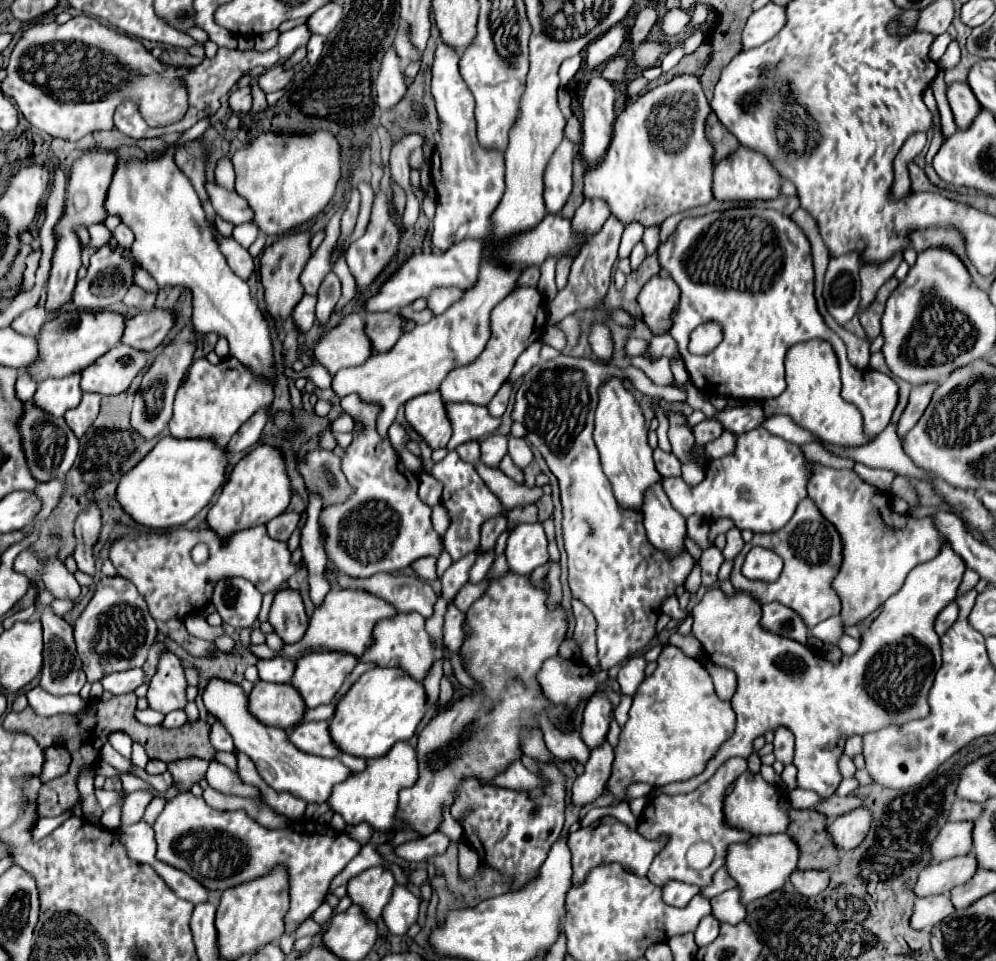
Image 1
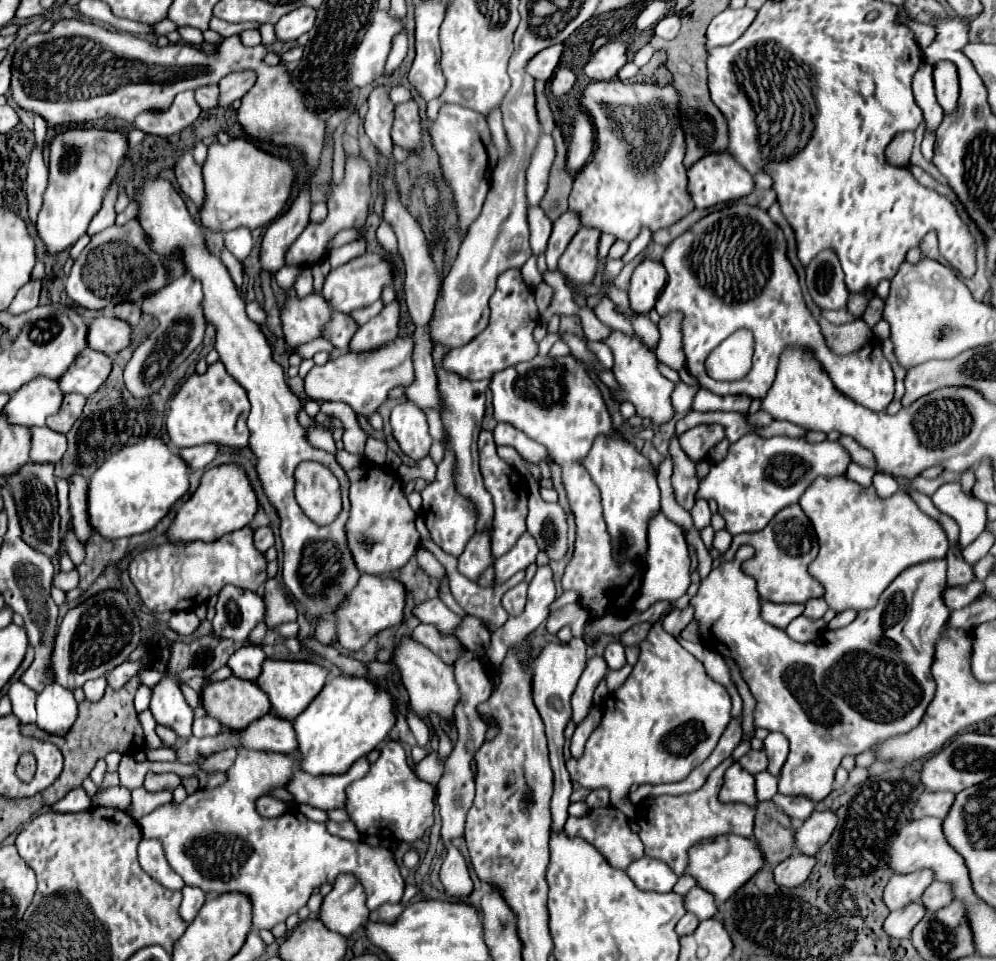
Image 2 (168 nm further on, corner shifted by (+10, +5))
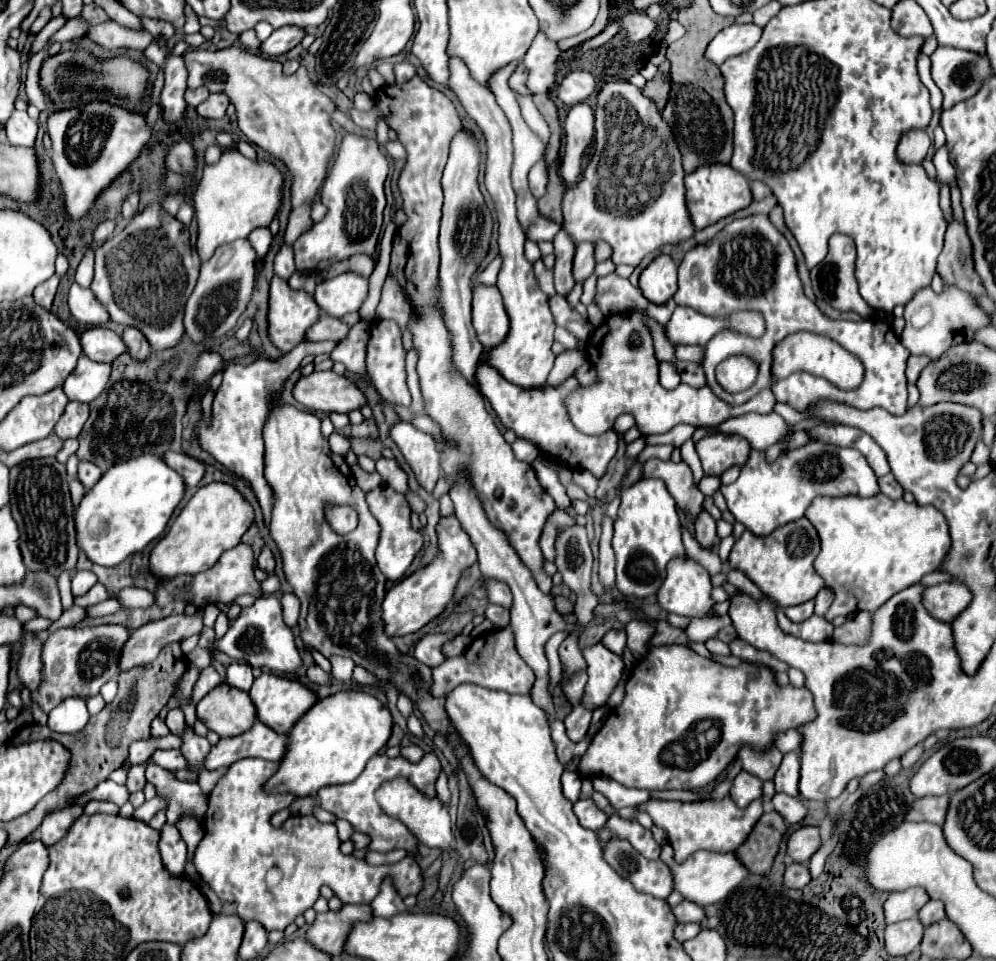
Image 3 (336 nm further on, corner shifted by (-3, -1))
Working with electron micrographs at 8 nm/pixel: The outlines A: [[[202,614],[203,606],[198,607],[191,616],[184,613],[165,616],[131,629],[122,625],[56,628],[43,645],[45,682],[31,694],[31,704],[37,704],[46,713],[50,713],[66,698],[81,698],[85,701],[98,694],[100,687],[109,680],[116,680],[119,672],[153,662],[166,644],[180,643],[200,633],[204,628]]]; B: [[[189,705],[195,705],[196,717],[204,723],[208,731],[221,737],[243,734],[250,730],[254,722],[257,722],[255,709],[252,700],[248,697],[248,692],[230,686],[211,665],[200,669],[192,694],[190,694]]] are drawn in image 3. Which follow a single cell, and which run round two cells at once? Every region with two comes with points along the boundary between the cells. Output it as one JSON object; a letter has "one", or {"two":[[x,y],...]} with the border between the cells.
{"A":{"two":[[129,629],[127,637],[119,648],[119,654],[116,659],[116,668],[119,671]]},"B":{"two":[[224,680],[212,687],[194,704]]}}

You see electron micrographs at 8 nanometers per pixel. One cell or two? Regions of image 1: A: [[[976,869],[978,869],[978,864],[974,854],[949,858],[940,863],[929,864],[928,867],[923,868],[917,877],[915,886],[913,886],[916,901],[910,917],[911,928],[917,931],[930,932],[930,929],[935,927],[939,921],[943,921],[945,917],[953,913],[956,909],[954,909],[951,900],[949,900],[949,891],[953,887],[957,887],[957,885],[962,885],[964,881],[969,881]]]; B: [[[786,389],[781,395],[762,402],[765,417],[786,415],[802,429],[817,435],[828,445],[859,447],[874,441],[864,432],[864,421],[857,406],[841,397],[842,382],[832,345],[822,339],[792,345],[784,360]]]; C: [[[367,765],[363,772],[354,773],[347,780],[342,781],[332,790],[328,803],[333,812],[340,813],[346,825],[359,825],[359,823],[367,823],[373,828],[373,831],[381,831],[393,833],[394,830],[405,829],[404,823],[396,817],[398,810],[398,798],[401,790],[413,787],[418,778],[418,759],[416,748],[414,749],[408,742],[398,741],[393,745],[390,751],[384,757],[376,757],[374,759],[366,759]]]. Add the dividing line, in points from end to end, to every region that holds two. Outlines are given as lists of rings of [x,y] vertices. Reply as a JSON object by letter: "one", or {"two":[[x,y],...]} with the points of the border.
{"A":{"two":[[948,894],[939,893],[916,898]]},"B":"one","C":"one"}

